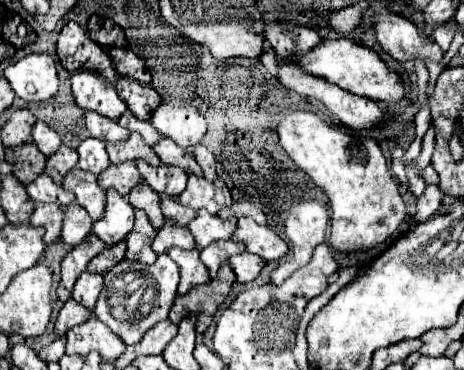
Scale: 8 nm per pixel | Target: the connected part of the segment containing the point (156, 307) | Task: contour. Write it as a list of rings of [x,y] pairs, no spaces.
[[[161,254],[155,264],[141,264],[123,258],[117,266],[105,272],[103,278],[105,284],[95,304],[95,316],[107,324],[125,344],[137,344],[147,330],[167,318],[177,296],[179,266],[167,254]]]

